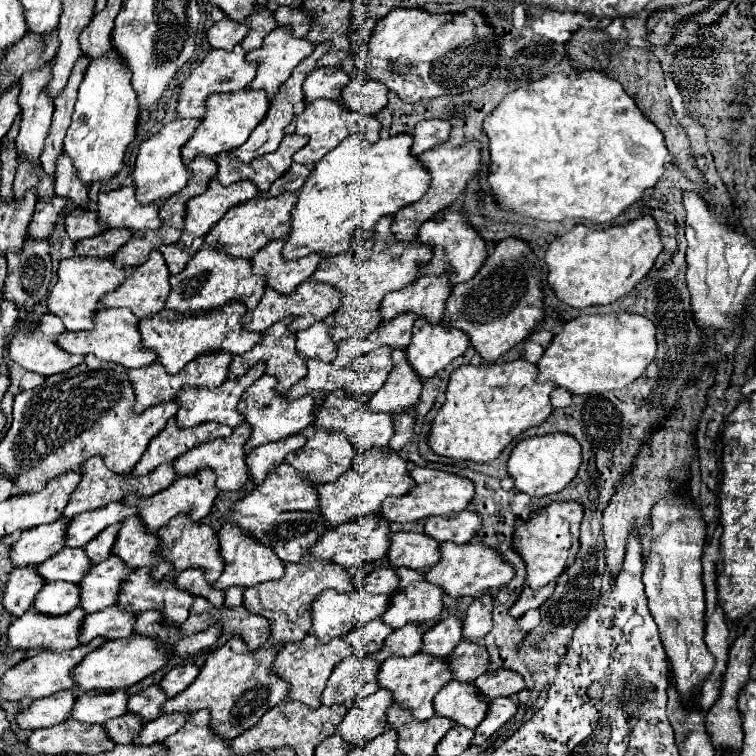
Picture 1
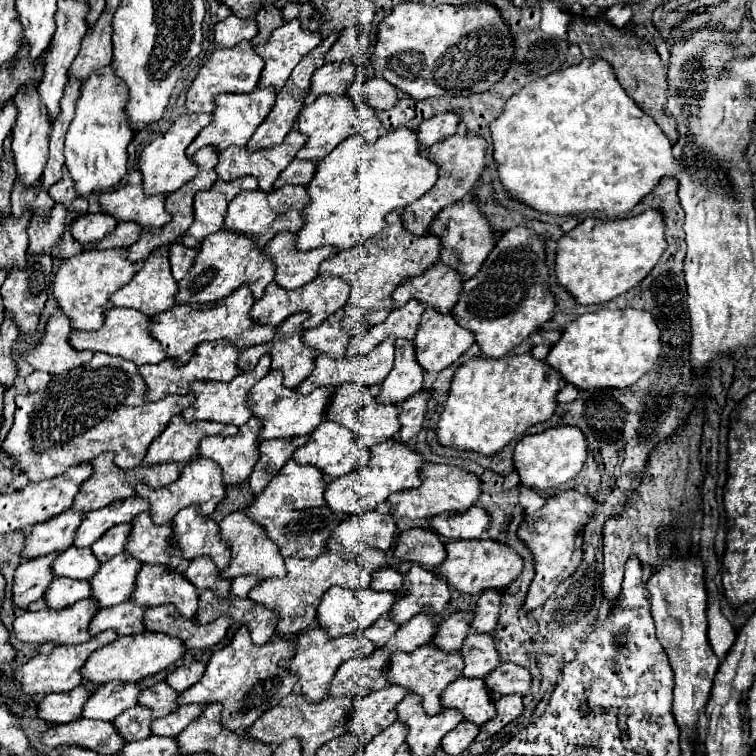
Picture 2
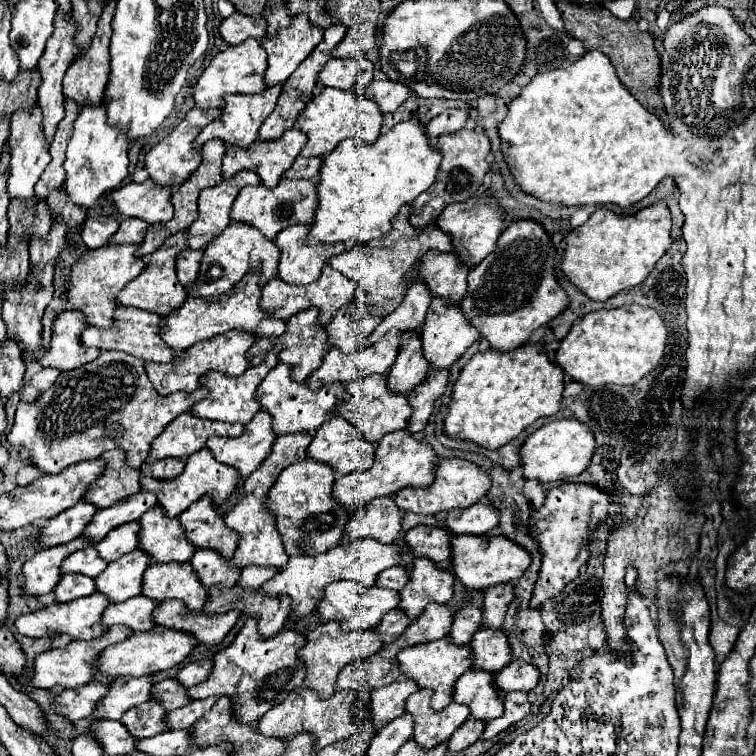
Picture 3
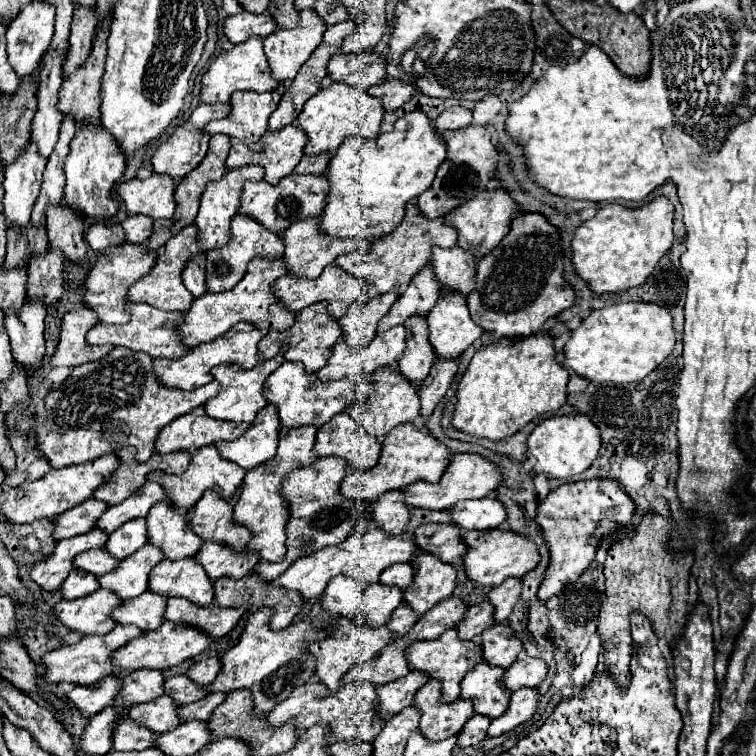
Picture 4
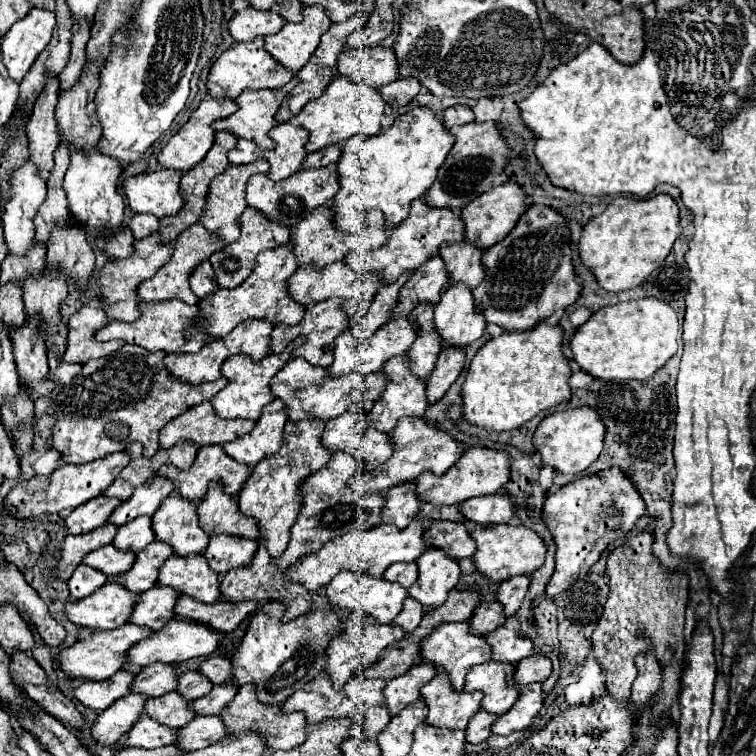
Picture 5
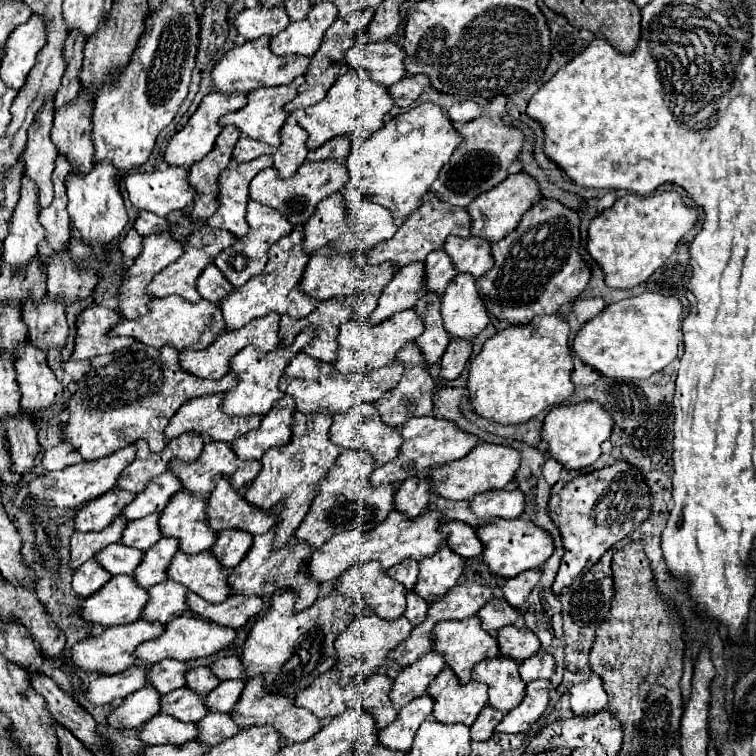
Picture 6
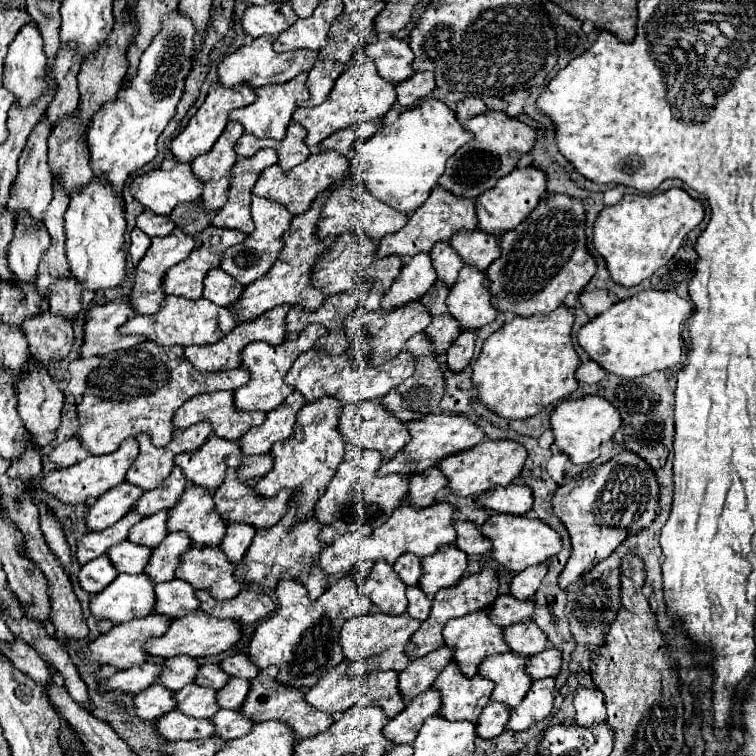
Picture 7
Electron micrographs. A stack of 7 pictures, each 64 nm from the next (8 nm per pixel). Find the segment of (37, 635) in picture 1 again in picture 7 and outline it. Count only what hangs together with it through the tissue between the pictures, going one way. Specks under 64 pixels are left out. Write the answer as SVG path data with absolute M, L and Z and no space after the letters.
M118 574L104 592L92 598L90 610L96 618L110 618L116 624L150 616L156 606L154 586L148 574Z

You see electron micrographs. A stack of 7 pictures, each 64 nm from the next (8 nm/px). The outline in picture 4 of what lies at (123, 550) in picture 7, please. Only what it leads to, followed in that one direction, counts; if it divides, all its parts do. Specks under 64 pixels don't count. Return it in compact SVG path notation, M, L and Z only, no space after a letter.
M104 548L82 552L74 560L76 568L86 570L86 572L90 572L94 576L102 576L102 574L112 572L112 568L116 568L116 564L120 564L120 560L116 560L114 556L108 556L108 552L104 552Z

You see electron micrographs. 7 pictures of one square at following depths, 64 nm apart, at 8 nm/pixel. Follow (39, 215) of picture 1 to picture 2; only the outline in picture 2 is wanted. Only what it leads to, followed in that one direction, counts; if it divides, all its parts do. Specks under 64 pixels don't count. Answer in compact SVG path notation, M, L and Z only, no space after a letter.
M56 204L50 212L50 218L32 218L28 226L30 248L28 254L50 254L50 250L62 240L66 226L66 210L62 204Z

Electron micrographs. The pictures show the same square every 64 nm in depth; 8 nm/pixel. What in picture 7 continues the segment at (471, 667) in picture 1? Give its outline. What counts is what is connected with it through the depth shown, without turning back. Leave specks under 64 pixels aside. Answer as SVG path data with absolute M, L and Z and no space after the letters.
M524 620L520 624L512 624L504 628L504 638L512 648L512 652L518 652L522 656L538 654L550 644L548 636L544 636L544 632L540 632L540 628L532 624L532 620Z

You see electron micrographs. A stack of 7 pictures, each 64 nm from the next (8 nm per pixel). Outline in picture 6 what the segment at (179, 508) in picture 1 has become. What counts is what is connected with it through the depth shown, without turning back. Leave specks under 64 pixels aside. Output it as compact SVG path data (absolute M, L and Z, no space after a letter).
M210 440L204 444L204 450L202 454L192 462L192 464L184 464L182 460L172 460L172 464L168 464L168 468L180 478L182 486L190 492L196 492L196 494L202 494L202 496L208 496L212 492L212 488L216 486L216 476L218 474L226 474L232 482L232 486L236 490L246 490L246 484L252 482L258 474L260 474L260 460L240 460L234 452L232 452L232 446L226 444L226 442L216 442L216 440Z

